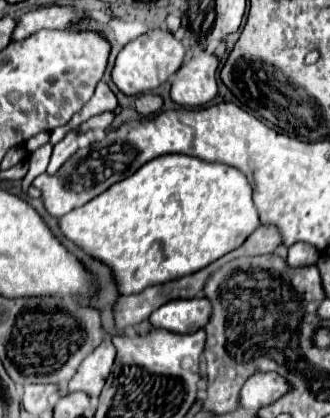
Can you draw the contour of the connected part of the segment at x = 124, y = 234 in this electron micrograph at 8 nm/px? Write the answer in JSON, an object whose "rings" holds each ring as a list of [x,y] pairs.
{"rings":[[[179,153],[145,163],[129,179],[115,183],[111,189],[103,191],[103,195],[59,219],[59,229],[67,239],[111,269],[121,295],[133,295],[145,287],[167,283],[207,267],[225,253],[237,249],[257,225],[259,215],[251,199],[251,185],[239,169]]]}

